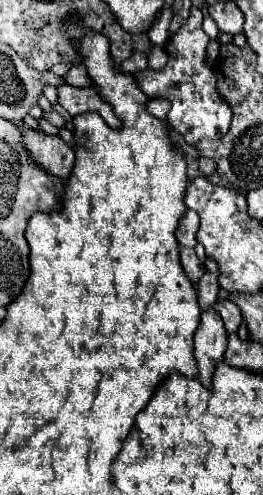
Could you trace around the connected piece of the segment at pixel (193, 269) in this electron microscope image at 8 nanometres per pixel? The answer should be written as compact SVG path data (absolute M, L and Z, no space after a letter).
M188 247L180 249L180 259L182 259L182 267L184 267L186 275L190 277L190 281L192 283L198 283L200 277L204 275L204 271L206 271L202 259L196 255L194 249L188 249Z

